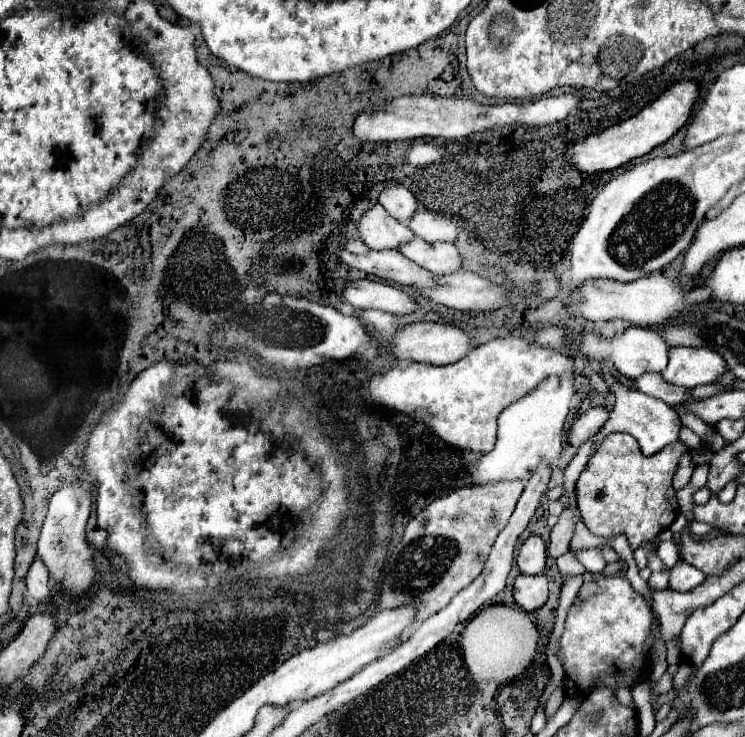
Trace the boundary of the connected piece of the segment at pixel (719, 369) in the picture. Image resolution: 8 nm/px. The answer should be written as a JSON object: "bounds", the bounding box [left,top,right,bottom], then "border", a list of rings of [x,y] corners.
{"bounds":[660,347,726,389],"border":[[[672,347],[668,367],[660,373],[666,383],[692,389],[696,385],[714,383],[726,369],[724,359],[706,347]]]}

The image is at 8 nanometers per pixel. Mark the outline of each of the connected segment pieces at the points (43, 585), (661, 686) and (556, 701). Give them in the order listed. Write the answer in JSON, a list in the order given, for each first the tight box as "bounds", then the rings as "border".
[{"bounds":[26,557,52,603],"border":[[[36,557],[32,561],[32,565],[30,565],[30,569],[28,569],[26,587],[28,587],[30,599],[34,603],[48,603],[48,601],[52,601],[52,595],[50,595],[50,573],[48,573],[48,569],[42,563],[40,557]]]},{"bounds":[651,671,673,694],"border":[[[666,671],[660,678],[658,683],[651,684],[651,690],[655,693],[665,694],[670,691],[673,687],[673,676]]]},{"bounds":[546,686,564,717],"border":[[[558,686],[555,688],[555,690],[552,692],[549,700],[546,704],[546,713],[548,717],[551,717],[554,715],[554,713],[558,710],[560,705],[564,701],[564,692],[562,686]]]}]

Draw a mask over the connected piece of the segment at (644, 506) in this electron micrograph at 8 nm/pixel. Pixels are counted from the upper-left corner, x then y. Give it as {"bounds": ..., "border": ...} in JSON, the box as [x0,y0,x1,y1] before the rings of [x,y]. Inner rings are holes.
{"bounds":[576,433,690,549],"border":[[[626,433],[606,435],[576,483],[578,509],[590,533],[604,539],[624,535],[630,547],[636,549],[642,541],[668,529],[678,515],[672,479],[682,453],[690,453],[688,447],[674,441],[652,457],[644,457],[634,437]]]}

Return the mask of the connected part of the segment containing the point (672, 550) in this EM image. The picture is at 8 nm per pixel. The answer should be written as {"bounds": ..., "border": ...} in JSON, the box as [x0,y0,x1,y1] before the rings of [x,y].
{"bounds":[658,541,678,567],"border":[[[660,541],[660,545],[658,545],[658,557],[660,557],[660,561],[666,565],[666,567],[674,567],[676,563],[678,563],[678,547],[676,547],[676,543],[674,541]]]}

